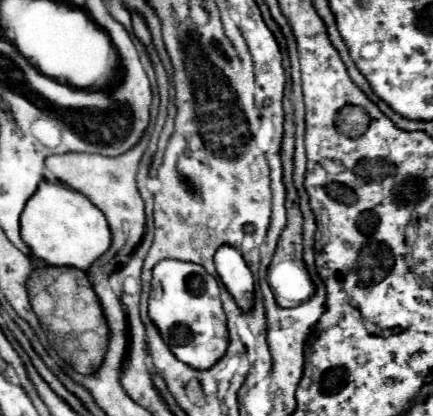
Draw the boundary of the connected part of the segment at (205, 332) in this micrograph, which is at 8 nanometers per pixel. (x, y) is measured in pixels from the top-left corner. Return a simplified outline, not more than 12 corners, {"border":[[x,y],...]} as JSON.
{"border":[[172,258],[148,316],[172,354],[208,370],[228,348],[218,282]]}

